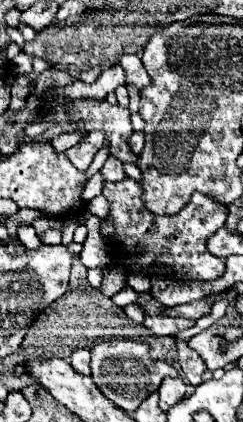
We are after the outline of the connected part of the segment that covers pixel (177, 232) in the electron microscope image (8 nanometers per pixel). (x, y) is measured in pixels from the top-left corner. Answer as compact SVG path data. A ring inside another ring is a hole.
M126 177L118 183L104 183L104 197L110 203L110 213L104 221L114 225L114 237L110 239L114 249L134 249L136 253L116 253L118 267L126 275L146 277L176 277L178 281L212 281L224 275L226 265L208 253L206 241L224 227L226 205L212 203L206 195L192 195L188 205L174 215L154 215L142 201L140 183Z

